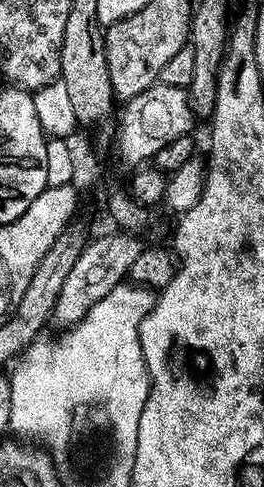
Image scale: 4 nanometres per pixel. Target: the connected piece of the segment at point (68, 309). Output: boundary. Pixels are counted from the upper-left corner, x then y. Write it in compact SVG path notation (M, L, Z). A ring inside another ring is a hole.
M116 232L114 236L92 239L85 245L77 262L74 262L69 277L63 282L62 291L52 311L51 325L59 330L70 330L84 320L86 314L117 285L123 283L136 263L136 259L146 249L135 235Z

